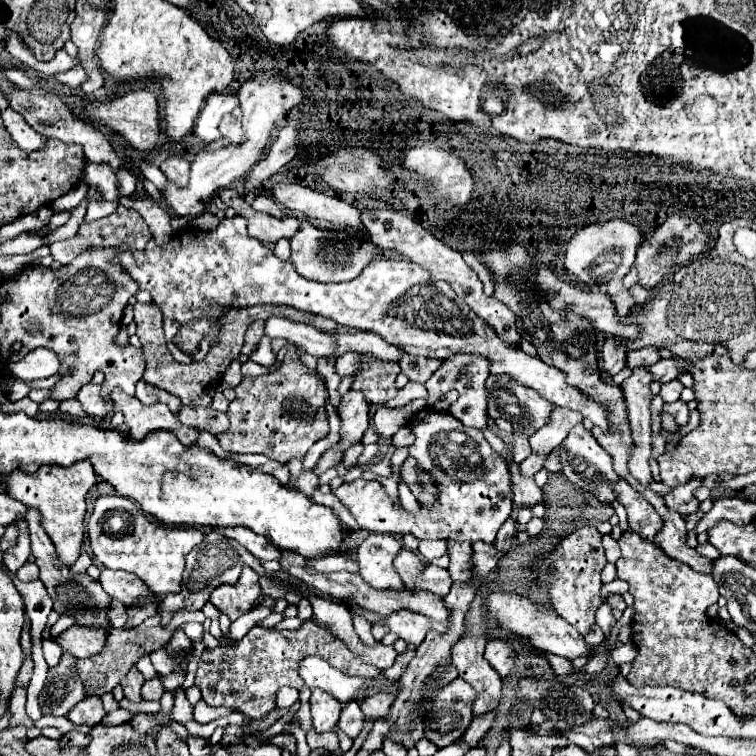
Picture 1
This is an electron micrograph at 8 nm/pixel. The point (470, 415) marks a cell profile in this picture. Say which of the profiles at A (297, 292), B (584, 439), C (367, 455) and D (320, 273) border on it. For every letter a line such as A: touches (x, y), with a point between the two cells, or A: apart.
A: touches (474, 355)
B: apart
C: apart
D: apart

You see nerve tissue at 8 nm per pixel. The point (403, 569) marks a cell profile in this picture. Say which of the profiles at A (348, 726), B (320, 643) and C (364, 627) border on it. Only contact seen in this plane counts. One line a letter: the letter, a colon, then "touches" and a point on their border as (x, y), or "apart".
A: apart
B: apart
C: apart

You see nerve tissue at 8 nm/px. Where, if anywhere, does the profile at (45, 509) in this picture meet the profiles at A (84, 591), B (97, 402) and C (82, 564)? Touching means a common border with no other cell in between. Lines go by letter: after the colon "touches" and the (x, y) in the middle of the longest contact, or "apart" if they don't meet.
A: touches (48, 536)
B: apart
C: touches (77, 557)

